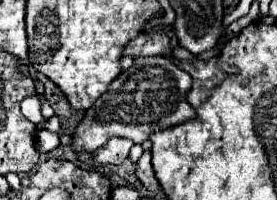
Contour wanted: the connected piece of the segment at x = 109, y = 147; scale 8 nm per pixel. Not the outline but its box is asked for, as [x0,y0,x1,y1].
[92,137,134,165]

